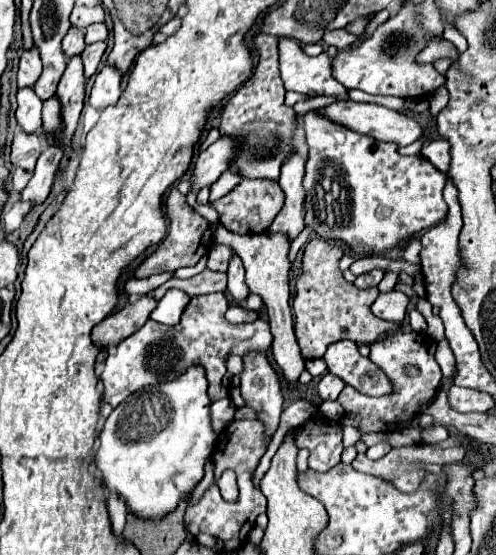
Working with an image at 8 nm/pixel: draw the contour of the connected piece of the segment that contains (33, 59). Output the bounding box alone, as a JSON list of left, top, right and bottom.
[17,50,41,88]

